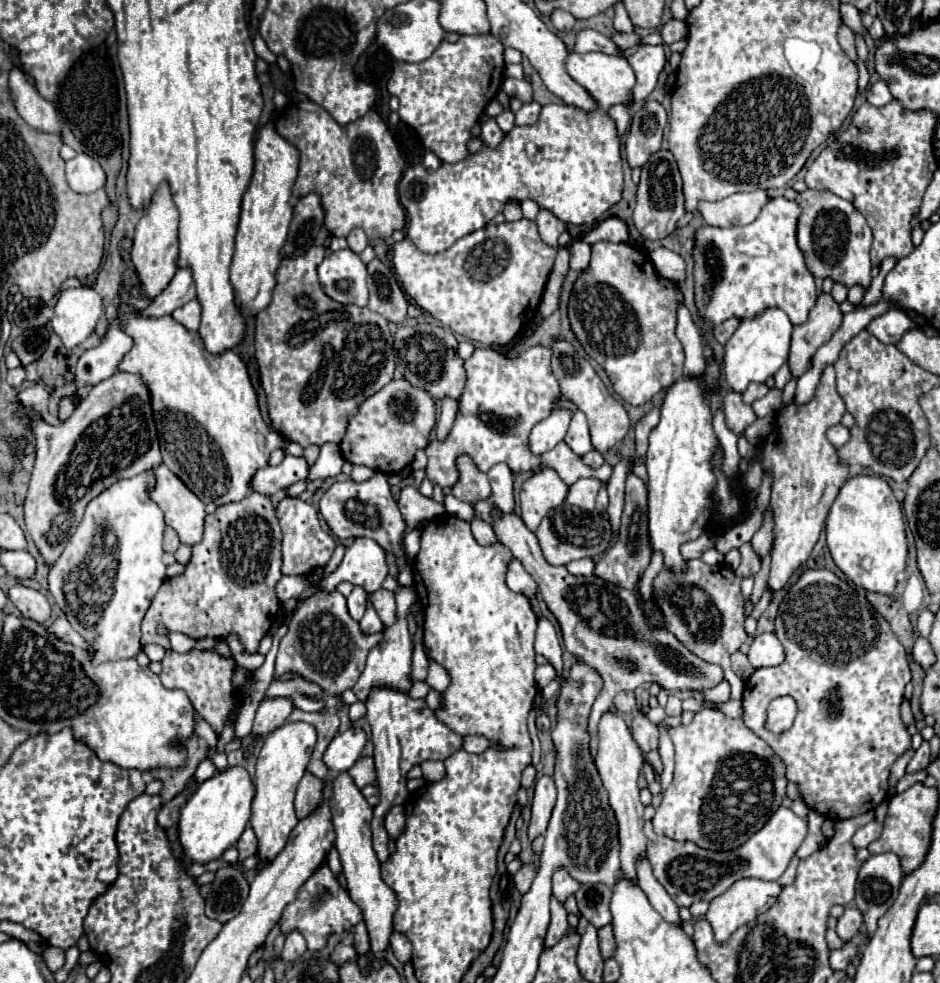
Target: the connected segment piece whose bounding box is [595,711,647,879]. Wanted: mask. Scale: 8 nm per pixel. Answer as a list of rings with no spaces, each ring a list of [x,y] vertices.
[[[607,711],[603,713],[599,725],[597,725],[597,735],[599,735],[599,747],[597,747],[597,757],[595,765],[599,769],[603,787],[609,793],[609,803],[617,815],[619,823],[619,841],[621,841],[621,871],[635,879],[635,861],[639,855],[645,853],[645,843],[647,837],[643,833],[643,805],[639,801],[639,787],[637,787],[637,777],[643,765],[643,753],[639,751],[637,743],[631,737],[631,731],[625,723],[625,719],[615,713]]]

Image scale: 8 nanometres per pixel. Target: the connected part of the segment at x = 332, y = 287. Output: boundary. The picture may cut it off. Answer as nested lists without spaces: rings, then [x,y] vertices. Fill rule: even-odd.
[[[351,249],[331,253],[323,259],[317,271],[319,281],[331,299],[343,305],[367,305],[367,267]]]

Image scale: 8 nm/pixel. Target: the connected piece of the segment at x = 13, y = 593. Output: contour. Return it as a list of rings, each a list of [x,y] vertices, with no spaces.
[[[15,583],[9,589],[9,599],[15,603],[15,607],[27,619],[35,619],[37,623],[45,623],[51,617],[51,605],[49,605],[47,597],[37,589],[29,589],[29,587]]]

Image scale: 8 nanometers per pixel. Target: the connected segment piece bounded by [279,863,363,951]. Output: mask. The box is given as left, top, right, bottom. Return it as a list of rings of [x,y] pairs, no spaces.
[[[323,863],[299,889],[297,899],[293,903],[289,903],[281,915],[281,923],[279,923],[279,931],[283,935],[289,935],[291,931],[299,931],[305,941],[307,941],[307,949],[309,951],[321,951],[327,945],[327,937],[331,933],[343,933],[351,927],[355,927],[359,921],[363,919],[361,909],[351,901],[351,897],[347,895],[345,889],[341,889],[339,881],[333,877],[331,869]]]

